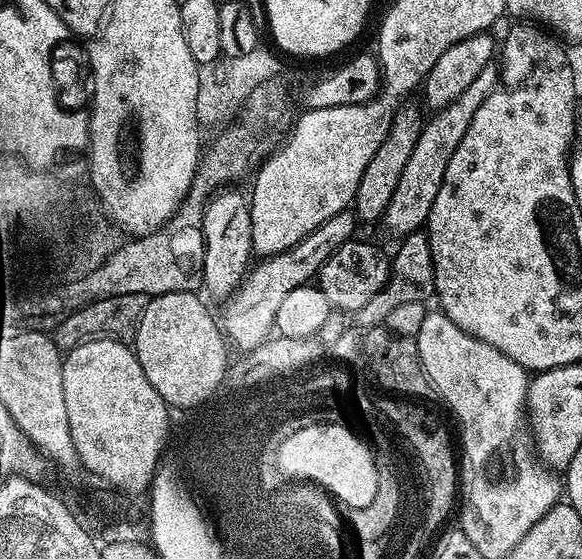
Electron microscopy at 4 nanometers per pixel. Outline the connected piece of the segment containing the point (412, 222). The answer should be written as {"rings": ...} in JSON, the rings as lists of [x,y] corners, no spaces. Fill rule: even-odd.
{"rings":[[[496,61],[489,62],[487,68],[479,71],[479,76],[451,104],[436,111],[433,119],[426,121],[421,127],[421,135],[415,149],[403,167],[403,176],[399,176],[399,185],[391,196],[391,204],[385,209],[383,226],[393,234],[404,236],[418,233],[428,223],[431,204],[435,204],[435,196],[439,196],[439,184],[443,184],[443,172],[447,172],[447,164],[451,164],[451,156],[455,156],[455,148],[459,148],[459,140],[467,136],[467,128],[471,128],[471,120],[475,120],[475,112],[479,112],[483,100],[495,92],[501,72]]]}

